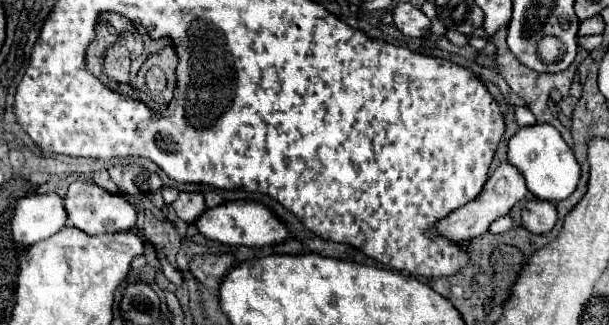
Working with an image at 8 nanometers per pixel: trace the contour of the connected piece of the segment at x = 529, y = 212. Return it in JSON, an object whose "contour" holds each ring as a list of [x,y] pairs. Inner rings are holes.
{"contour":[[[531,200],[523,208],[523,228],[531,234],[549,234],[557,224],[557,208],[553,202]]]}

